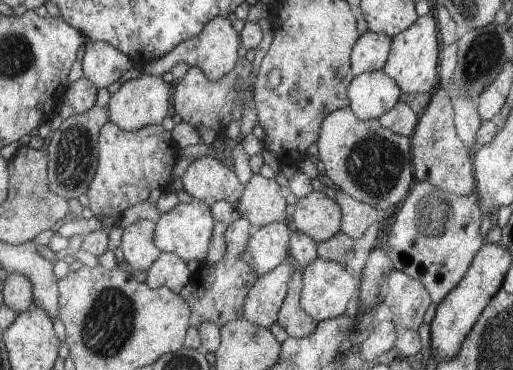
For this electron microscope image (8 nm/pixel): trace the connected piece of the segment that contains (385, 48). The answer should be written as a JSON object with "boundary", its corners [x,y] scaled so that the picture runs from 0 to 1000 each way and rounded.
{"boundary":[[[715,84],[686,127],[686,195],[696,205],[712,195],[745,189],[764,143],[764,103],[745,89]]]}

